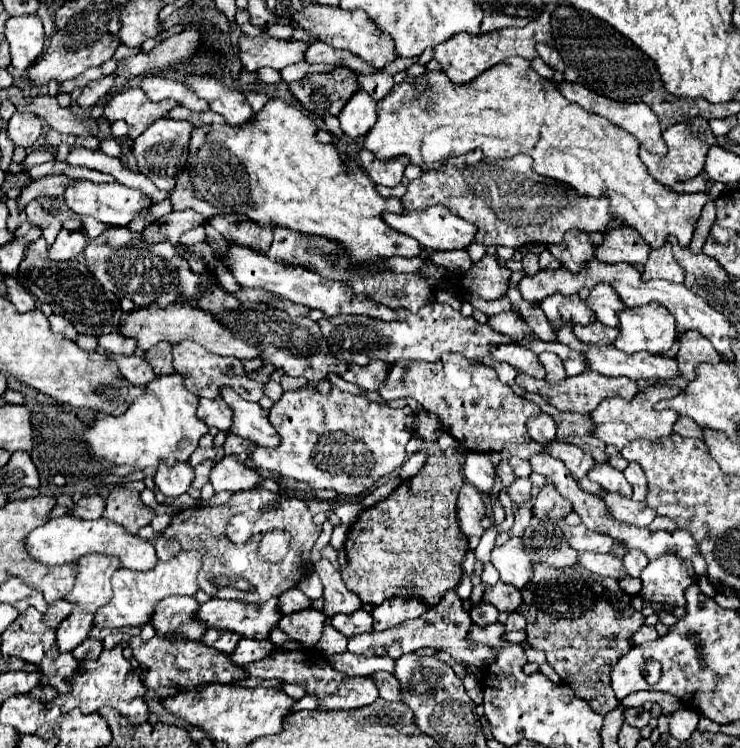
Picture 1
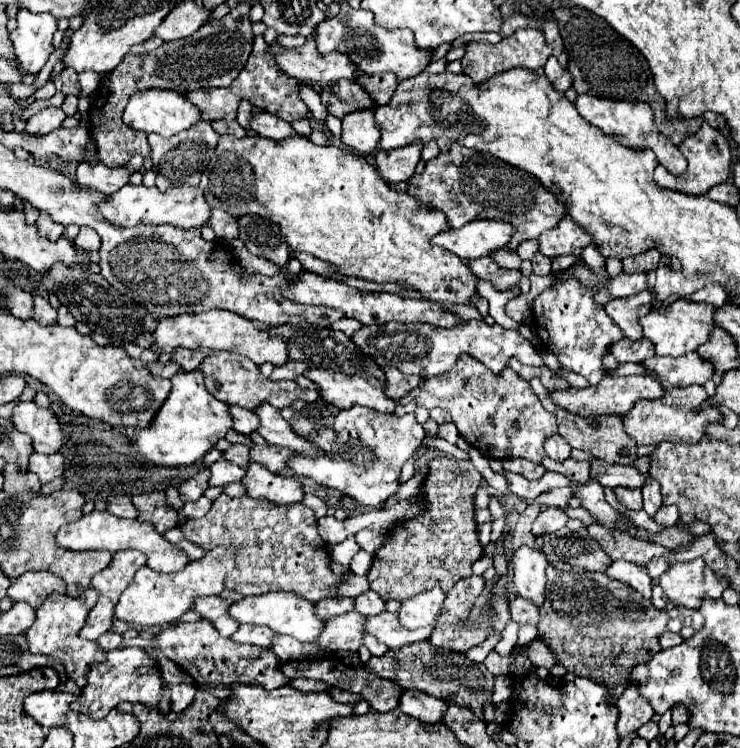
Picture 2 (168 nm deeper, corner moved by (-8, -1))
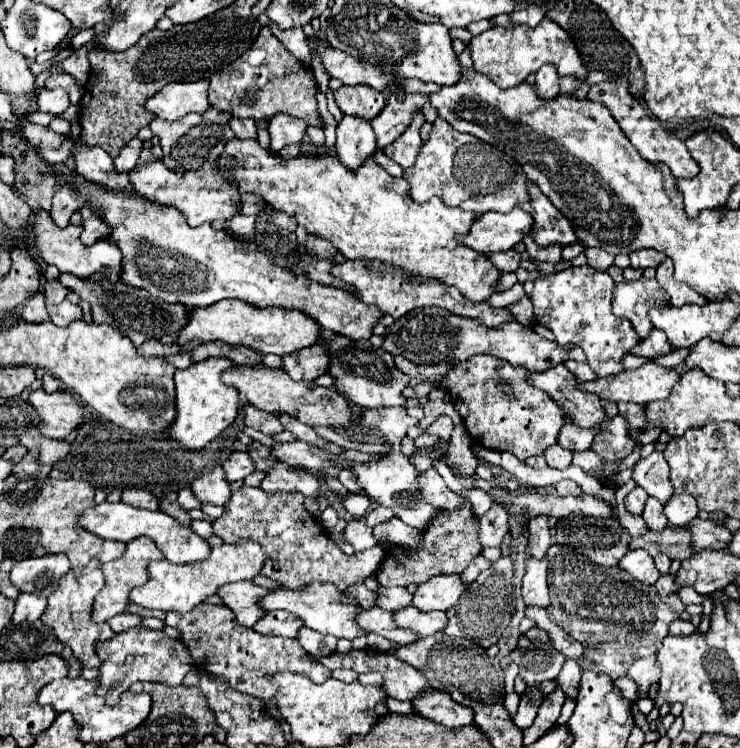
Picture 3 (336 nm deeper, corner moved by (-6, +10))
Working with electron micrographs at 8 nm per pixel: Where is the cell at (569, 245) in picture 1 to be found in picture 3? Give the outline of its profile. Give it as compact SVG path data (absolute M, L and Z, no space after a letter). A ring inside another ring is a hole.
M528 182L528 192L532 196L530 208L534 218L534 230L530 232L532 240L540 246L548 246L548 244L568 246L578 242L578 236L570 220L554 204L550 204L550 200L540 192L540 188Z

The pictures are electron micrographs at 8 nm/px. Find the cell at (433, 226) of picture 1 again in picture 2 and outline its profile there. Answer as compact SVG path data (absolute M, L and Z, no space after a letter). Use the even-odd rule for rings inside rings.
M480 219L466 223L462 229L442 231L436 235L436 239L432 239L432 243L452 251L460 259L472 261L488 257L498 249L506 249L512 239L512 231L516 231L512 223Z

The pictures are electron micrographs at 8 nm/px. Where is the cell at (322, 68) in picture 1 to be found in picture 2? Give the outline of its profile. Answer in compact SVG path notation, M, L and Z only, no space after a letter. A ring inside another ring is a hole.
M380 73L380 75L366 75L366 77L360 77L358 83L368 91L368 95L378 103L378 105L386 105L390 103L394 91L396 91L396 85L398 85L398 79L396 75L392 73Z

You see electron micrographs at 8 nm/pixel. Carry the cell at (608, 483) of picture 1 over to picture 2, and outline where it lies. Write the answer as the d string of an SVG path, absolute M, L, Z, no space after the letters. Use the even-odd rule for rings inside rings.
M616 487L614 495L626 509L630 509L630 511L640 511L642 509L642 493L640 493L640 489Z

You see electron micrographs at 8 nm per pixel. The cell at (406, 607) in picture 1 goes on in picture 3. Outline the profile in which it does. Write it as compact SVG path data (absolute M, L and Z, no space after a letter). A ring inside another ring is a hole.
M458 574L436 576L416 588L412 606L418 608L420 612L448 610L450 606L454 606L458 602L462 590L464 590L464 586L462 586Z

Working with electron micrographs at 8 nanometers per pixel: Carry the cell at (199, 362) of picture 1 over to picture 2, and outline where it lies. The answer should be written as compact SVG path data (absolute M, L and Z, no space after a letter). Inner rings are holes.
M212 351L200 371L206 377L206 387L208 391L218 399L224 401L228 405L238 405L250 411L256 411L256 407L260 407L260 403L270 403L276 409L284 409L290 407L296 399L306 399L306 391L302 387L298 387L296 381L272 381L270 377L264 377L258 369L256 363L252 363L250 359L244 359L242 355L236 353L228 353L228 351Z

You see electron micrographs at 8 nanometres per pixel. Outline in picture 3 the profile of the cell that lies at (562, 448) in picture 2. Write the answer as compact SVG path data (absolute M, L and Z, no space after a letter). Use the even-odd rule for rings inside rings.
M554 444L554 446L546 448L544 458L546 458L546 462L548 462L550 468L560 468L560 470L564 470L564 468L570 466L572 452L570 452L570 450L564 450L560 444Z

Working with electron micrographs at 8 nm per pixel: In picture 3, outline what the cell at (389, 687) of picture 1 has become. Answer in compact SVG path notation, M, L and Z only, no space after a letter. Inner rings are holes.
M426 690L412 700L412 708L418 716L444 724L448 728L460 728L462 724L472 724L474 714L468 706L462 706L452 700L450 692Z

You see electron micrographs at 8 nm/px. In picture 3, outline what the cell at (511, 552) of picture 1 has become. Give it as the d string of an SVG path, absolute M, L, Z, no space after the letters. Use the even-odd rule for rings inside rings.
M528 558L526 560L526 574L522 580L522 596L528 606L542 606L546 608L550 604L548 600L548 562Z

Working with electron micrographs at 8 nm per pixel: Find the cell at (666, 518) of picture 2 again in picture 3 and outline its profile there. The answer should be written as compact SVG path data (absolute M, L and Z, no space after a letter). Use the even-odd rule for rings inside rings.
M674 494L664 506L664 514L666 514L668 522L672 522L672 524L690 522L694 516L698 516L698 506L696 506L694 496L690 496L690 494Z

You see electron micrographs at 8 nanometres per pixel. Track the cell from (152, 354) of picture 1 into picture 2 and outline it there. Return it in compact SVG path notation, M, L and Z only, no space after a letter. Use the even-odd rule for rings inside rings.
M176 349L174 361L182 367L182 371L196 371L200 363L208 357L208 351L194 351L194 349Z

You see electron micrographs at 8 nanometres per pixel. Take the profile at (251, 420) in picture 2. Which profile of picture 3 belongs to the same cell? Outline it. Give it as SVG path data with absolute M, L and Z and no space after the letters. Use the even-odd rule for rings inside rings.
M250 404L242 406L242 412L244 412L244 424L254 430L260 430L264 434L274 434L274 432L284 430L280 420L276 416L272 416L270 412L262 412Z

